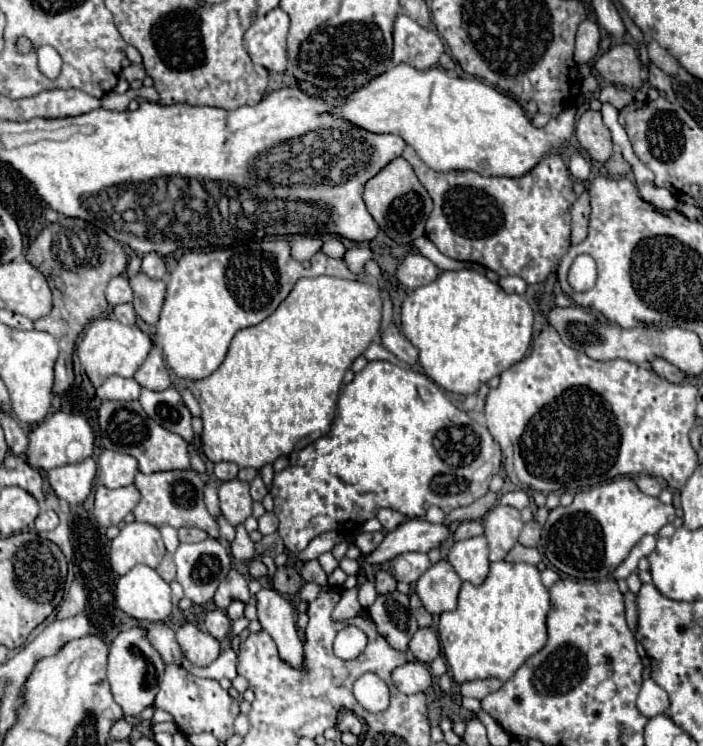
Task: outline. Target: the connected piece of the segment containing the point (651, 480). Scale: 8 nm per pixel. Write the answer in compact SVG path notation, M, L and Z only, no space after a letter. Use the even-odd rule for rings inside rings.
M640 475L640 477L636 479L636 483L638 483L640 491L646 493L646 495L650 495L650 497L658 497L660 491L662 491L660 481L658 481L656 477L652 477L652 475Z

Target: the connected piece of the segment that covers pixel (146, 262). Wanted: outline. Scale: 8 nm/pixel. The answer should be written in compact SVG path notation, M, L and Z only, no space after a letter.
M146 253L142 257L142 273L150 279L166 279L166 265L158 253Z

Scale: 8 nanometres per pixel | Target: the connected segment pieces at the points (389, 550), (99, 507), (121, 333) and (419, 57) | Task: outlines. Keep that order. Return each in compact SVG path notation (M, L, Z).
M408 519L394 531L390 531L380 547L366 557L368 563L386 563L400 553L424 551L440 547L450 535L446 523L428 523L424 519Z
M104 485L96 487L94 517L102 527L118 525L140 501L140 491L134 485L108 489Z
M102 317L102 319L92 321L84 329L84 333L80 335L78 345L76 345L80 365L84 367L88 379L92 381L94 387L100 387L104 383L104 379L110 375L132 377L136 373L136 369L144 363L150 349L152 349L152 341L146 333L142 333L138 327L122 325L110 317Z
M398 15L394 21L394 53L392 61L408 63L414 69L430 69L438 63L440 53L444 53L442 39L430 31L420 27L414 19L406 15Z

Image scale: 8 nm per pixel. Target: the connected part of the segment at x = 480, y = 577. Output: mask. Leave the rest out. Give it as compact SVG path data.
M470 537L456 541L448 551L448 563L462 581L482 585L488 575L488 543L484 537Z

